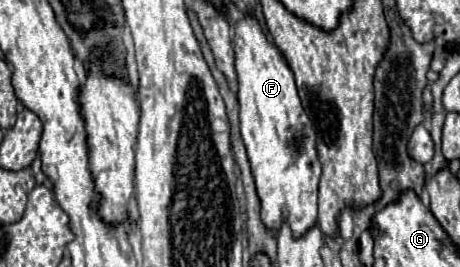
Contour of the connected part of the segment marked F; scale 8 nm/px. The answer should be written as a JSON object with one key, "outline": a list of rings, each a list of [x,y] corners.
{"outline":[[[253,16],[235,22],[235,70],[239,78],[241,138],[261,200],[261,220],[273,234],[287,222],[295,234],[293,238],[301,238],[317,224],[317,184],[321,176],[315,150],[317,136],[297,96],[293,72]]]}

